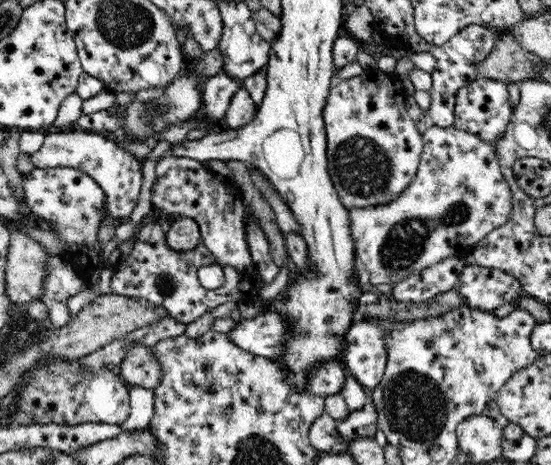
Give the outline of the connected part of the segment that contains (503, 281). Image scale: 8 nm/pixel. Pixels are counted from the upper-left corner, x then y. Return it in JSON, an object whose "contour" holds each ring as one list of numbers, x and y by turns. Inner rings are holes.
{"contour":[[475,262,466,264,455,290,459,290,461,298,469,307,491,313,503,303,524,295,520,283,512,275]]}

